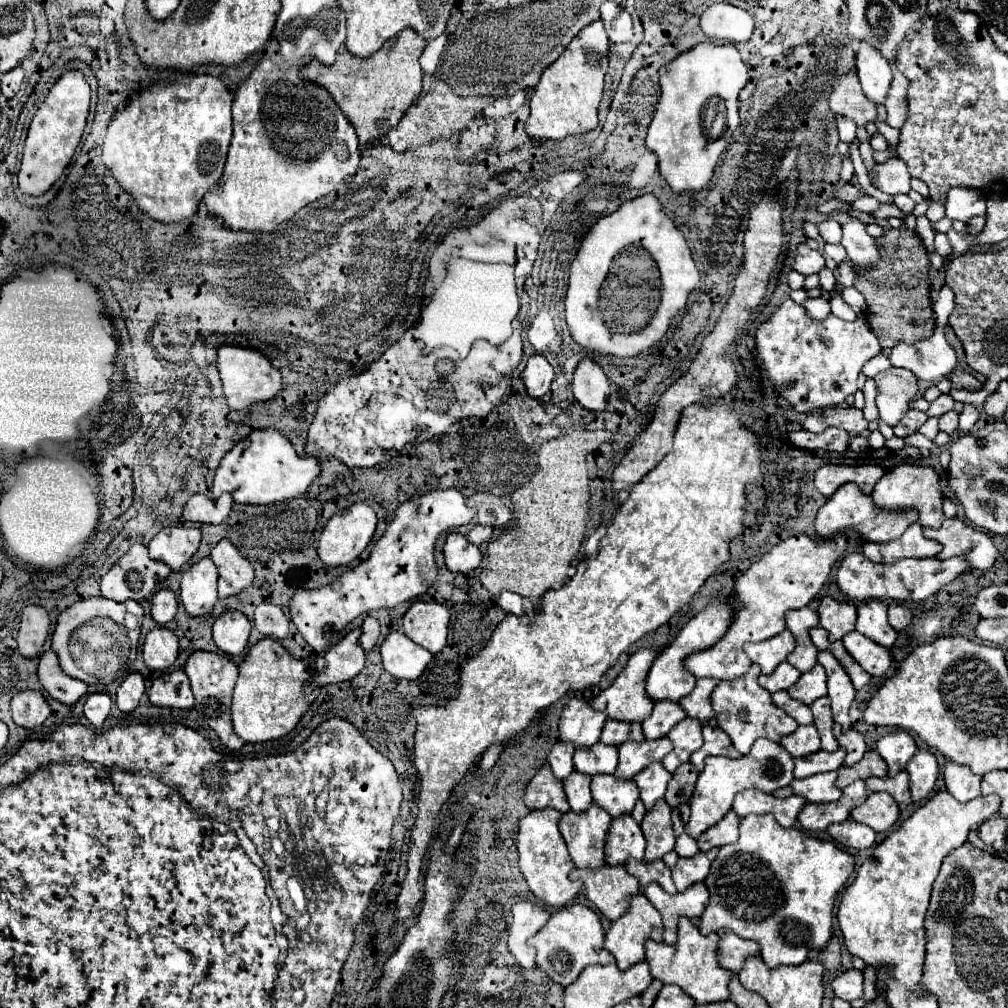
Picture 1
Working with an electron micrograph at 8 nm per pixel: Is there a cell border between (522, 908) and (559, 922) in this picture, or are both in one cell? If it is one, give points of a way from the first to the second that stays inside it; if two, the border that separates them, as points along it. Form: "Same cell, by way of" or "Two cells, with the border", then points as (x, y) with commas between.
Two cells, with the border (536, 967), (536, 950), (528, 945), (528, 939), (543, 929), (543, 926), (549, 921), (550, 914)

